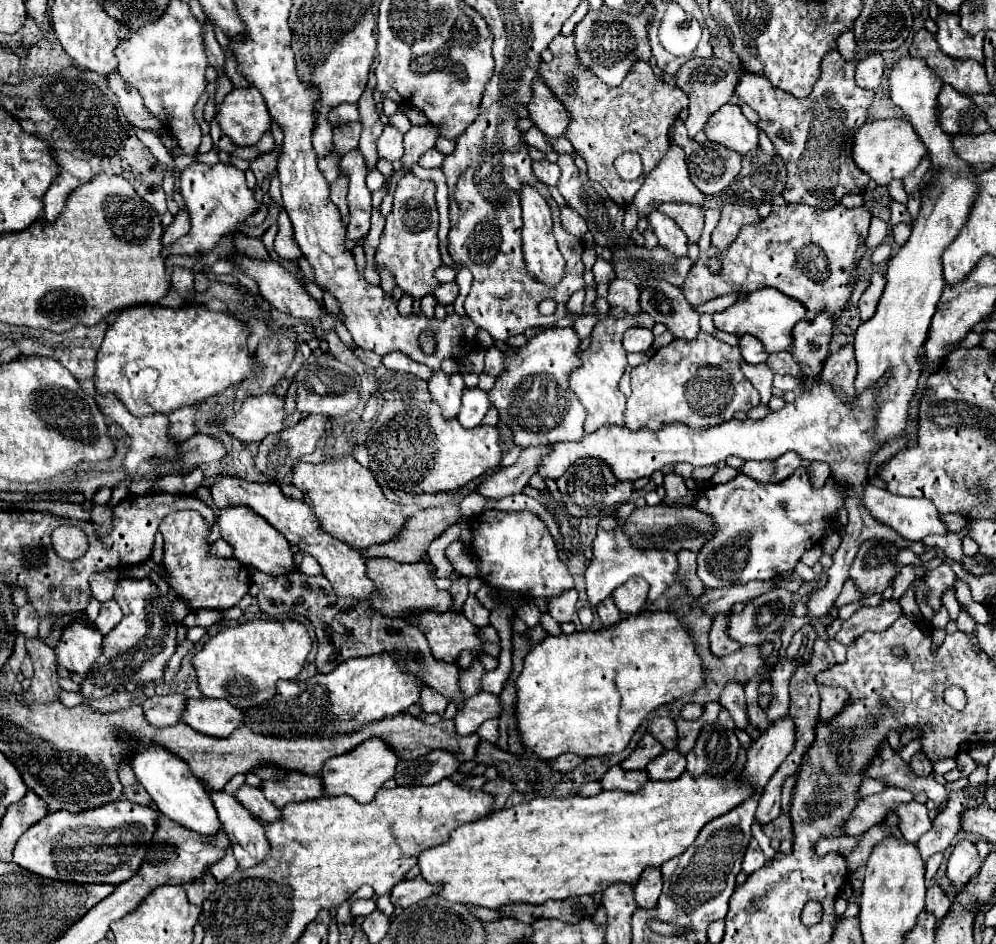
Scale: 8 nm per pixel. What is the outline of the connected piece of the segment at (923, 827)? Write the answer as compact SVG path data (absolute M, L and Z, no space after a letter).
M916 801L900 803L898 807L890 809L888 813L894 813L898 817L898 829L902 831L902 837L910 843L916 843L932 827L926 805L916 803Z

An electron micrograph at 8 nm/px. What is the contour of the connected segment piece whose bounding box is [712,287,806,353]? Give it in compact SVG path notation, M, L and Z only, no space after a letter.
M764 287L764 289L758 289L754 293L744 295L732 307L728 307L720 313L714 313L712 323L714 323L716 329L732 333L736 337L742 337L744 333L754 335L756 339L760 339L766 353L776 353L776 351L790 349L790 345L792 345L792 327L800 319L804 319L804 315L806 315L806 311L804 311L804 307L800 307L800 303L796 303L796 299L788 299L780 291Z

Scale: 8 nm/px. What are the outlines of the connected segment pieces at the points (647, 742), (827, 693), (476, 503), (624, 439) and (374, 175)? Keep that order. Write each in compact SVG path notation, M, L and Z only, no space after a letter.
M646 733L646 735L642 737L642 741L638 743L638 747L632 751L632 755L628 755L628 757L620 763L620 767L622 767L622 769L628 769L628 771L632 771L632 769L644 771L646 763L652 761L654 757L658 757L662 751L664 751L662 743L660 743L658 739L652 739L652 735Z
M818 687L820 689L820 719L828 723L848 703L848 691L840 687Z
M473 492L459 504L460 512L463 516L469 518L477 517L479 513L484 511L484 501L488 500L489 498Z
M818 383L812 387L812 391L800 395L794 403L784 405L780 411L770 411L764 419L732 419L728 423L708 427L708 429L694 429L684 423L668 423L660 431L640 429L640 431L628 431L626 427L616 425L604 425L594 433L584 433L584 437L578 443L554 443L550 447L550 453L542 457L538 465L538 475L542 479L556 481L560 475L568 471L570 465L574 465L578 459L594 457L610 465L612 473L620 481L636 481L640 477L650 477L655 471L660 471L666 465L676 463L690 463L694 467L706 467L716 465L720 461L726 461L728 457L740 457L740 459L778 459L780 455L788 451L796 451L806 461L826 461L830 465L832 475L846 487L844 507L848 509L848 525L846 525L846 537L842 539L838 551L834 553L834 565L828 569L828 583L824 589L818 589L808 599L808 617L824 617L834 607L834 601L838 599L844 581L848 579L848 569L852 565L852 559L856 557L856 551L860 545L870 539L888 539L900 549L910 549L916 554L922 553L921 542L912 542L904 539L890 527L884 527L882 523L876 523L868 511L864 511L860 503L860 487L868 481L868 461L878 449L878 443L872 439L872 427L874 427L874 395L878 387L872 387L872 391L864 391L852 405L844 405L836 399L836 393L826 383Z
M372 169L368 175L366 175L366 185L370 191L378 191L382 185L384 185L384 177L378 169Z

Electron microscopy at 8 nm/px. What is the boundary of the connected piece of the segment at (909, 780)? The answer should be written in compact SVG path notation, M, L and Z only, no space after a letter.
M886 741L886 745L880 745L880 755L876 755L870 761L870 765L864 769L864 775L886 783L886 787L908 789L914 795L926 793L928 799L932 799L936 805L940 805L948 799L948 791L940 781L936 781L932 775L930 777L914 775L910 771L910 767L906 765L906 761L902 761L900 755L896 755L892 751L888 741Z

